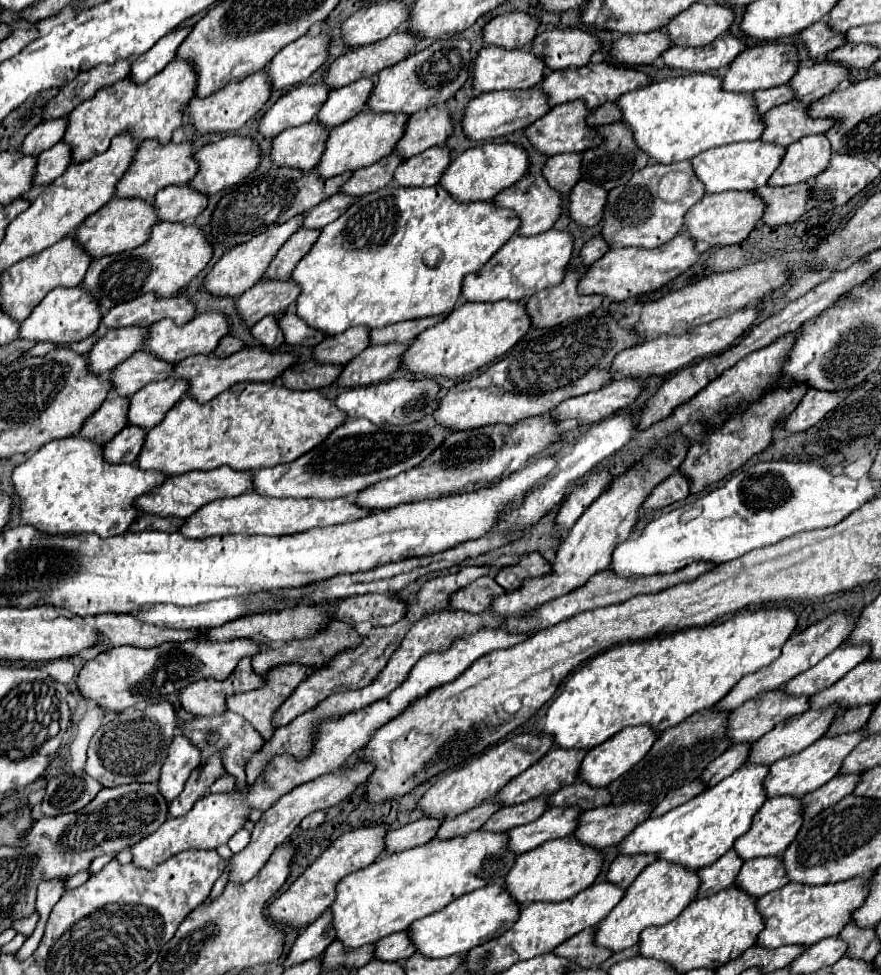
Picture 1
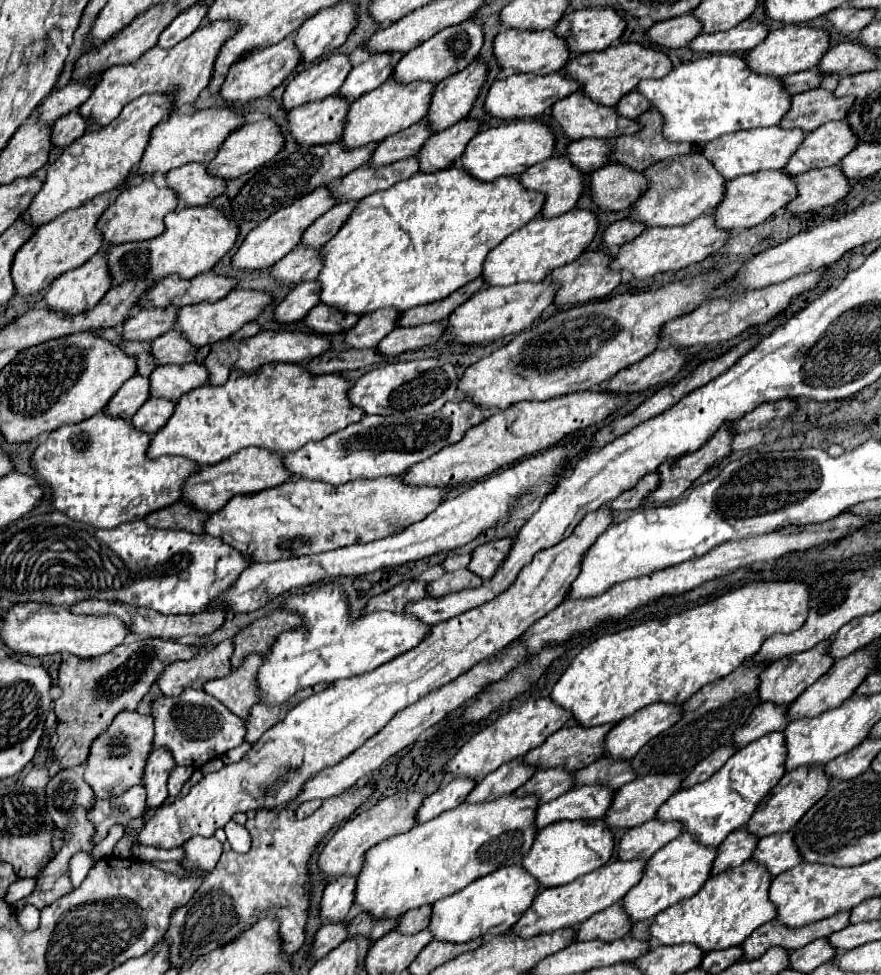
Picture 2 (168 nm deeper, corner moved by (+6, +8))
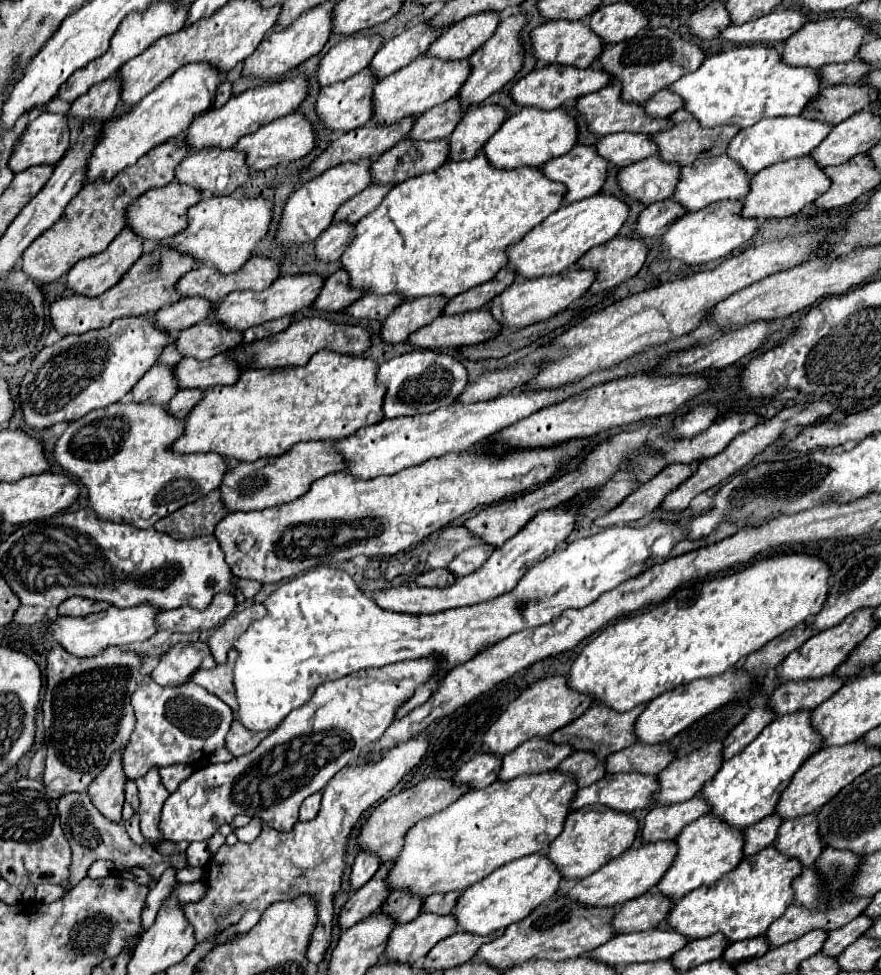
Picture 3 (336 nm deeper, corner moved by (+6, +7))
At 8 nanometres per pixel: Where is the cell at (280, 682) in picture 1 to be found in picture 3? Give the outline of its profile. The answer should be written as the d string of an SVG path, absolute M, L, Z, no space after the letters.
M230 650L226 664L216 666L214 670L198 670L192 676L192 682L196 682L198 686L206 688L210 694L218 696L234 712L238 712L238 700L236 700L236 690L234 690L234 682L232 682L236 658L238 658L238 650Z

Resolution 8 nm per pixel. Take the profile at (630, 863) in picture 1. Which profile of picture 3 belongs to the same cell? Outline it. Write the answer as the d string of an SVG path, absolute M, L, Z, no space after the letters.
M694 796L692 800L682 802L682 804L652 808L648 812L648 816L644 818L642 840L646 844L650 844L650 842L654 844L658 840L666 842L666 840L678 838L678 834L684 826L698 820L706 812L708 812L708 804L698 796Z

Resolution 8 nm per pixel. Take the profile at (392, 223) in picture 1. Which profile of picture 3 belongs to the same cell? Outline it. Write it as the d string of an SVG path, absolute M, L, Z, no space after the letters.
M482 154L472 160L446 162L436 172L396 184L374 212L356 222L352 244L340 256L340 264L350 274L350 288L362 294L398 294L404 300L444 296L450 300L494 278L494 274L506 266L506 246L520 240L528 230L560 208L564 192L566 188L562 184L544 178L536 168L498 170L492 168Z

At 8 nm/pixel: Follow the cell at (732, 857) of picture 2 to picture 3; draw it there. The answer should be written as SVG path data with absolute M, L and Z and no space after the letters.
M774 814L762 818L760 822L748 826L746 830L742 830L744 836L744 856L752 856L764 848L768 848L774 838L776 838L776 830L782 824L782 820L778 820Z

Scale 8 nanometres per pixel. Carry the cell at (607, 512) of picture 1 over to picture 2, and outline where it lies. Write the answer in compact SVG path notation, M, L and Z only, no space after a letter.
M602 507L594 513L588 513L578 523L578 527L574 529L574 533L570 537L566 537L564 541L560 541L554 547L548 547L548 549L536 553L532 563L528 563L518 573L516 581L504 593L494 597L492 601L488 601L480 607L474 607L470 611L464 611L464 613L460 613L460 615L456 615L448 621L442 621L442 623L434 625L430 635L416 649L410 649L408 653L380 665L378 669L368 671L364 675L334 681L324 691L320 691L320 693L304 699L302 703L298 703L284 717L284 721L280 721L272 729L268 729L238 763L228 763L220 771L204 775L196 785L190 787L190 791L184 797L176 797L174 801L158 807L156 813L150 817L150 821L140 831L138 841L142 845L174 849L174 847L184 845L184 841L188 841L194 835L212 837L214 831L218 827L224 827L232 819L234 813L246 813L250 809L254 809L254 811L258 811L258 809L282 809L284 805L294 801L302 793L308 777L314 777L314 773L320 773L320 769L332 767L340 759L346 759L366 739L370 739L372 735L382 731L384 725L394 717L394 713L398 713L400 709L406 709L408 705L416 703L418 699L422 699L430 691L434 691L434 689L446 685L448 681L456 679L458 675L466 673L468 669L472 669L482 659L488 659L488 657L496 655L498 651L508 647L514 639L518 639L540 617L544 617L554 607L558 607L564 601L568 585L572 585L572 581L576 579L576 573L580 573L580 559L588 551L588 545L592 545L592 541L596 541L596 537L600 537L600 533L604 533L604 529L608 529L608 525L612 525L610 509Z

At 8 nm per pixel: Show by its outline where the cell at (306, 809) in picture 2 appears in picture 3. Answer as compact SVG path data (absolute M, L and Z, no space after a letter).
M316 792L316 794L312 794L312 796L308 796L304 800L304 804L300 808L300 820L312 820L312 818L316 818L316 814L320 810L320 798L322 798L322 794Z

